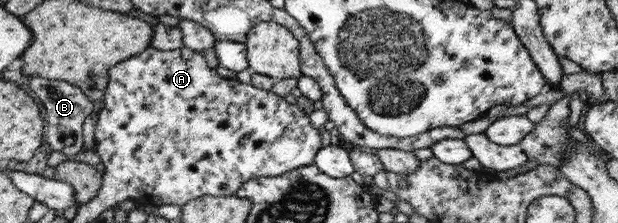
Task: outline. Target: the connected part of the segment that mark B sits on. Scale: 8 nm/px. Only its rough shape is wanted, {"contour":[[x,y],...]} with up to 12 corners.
{"contour":[[28,79],[52,151],[82,149],[92,103],[73,84]]}

